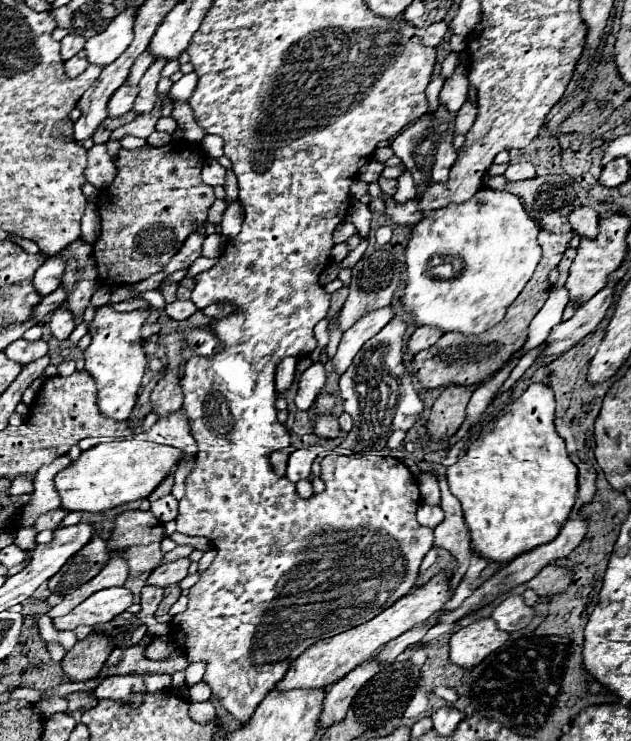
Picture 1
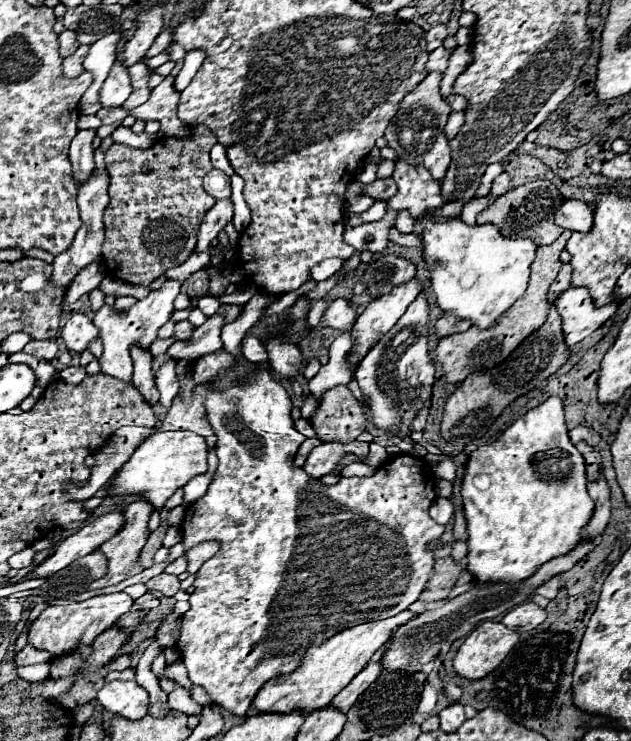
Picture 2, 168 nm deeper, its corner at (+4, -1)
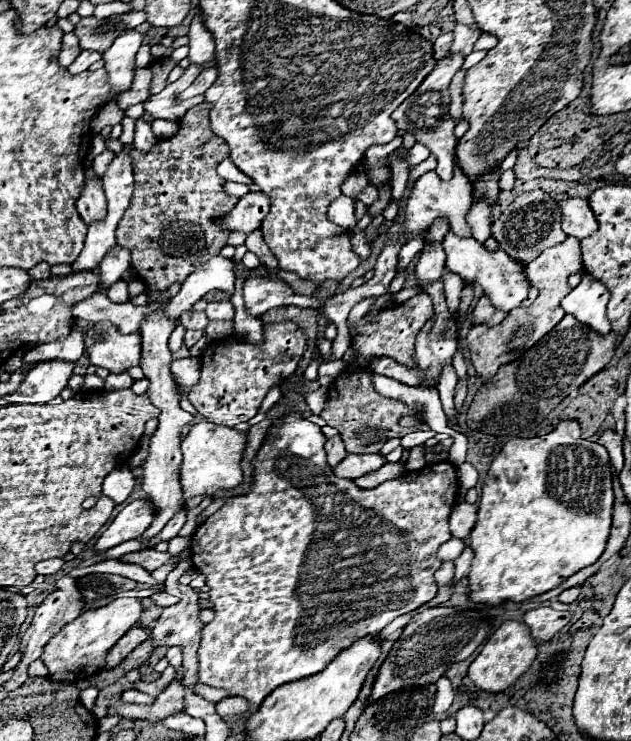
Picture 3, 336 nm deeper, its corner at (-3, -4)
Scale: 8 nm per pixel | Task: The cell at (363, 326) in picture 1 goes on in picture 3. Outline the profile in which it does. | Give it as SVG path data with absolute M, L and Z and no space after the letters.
M441 243L427 245L421 251L421 257L415 265L415 285L419 287L419 291L423 291L423 283L437 281L441 277L443 265L445 265L445 257L443 257Z

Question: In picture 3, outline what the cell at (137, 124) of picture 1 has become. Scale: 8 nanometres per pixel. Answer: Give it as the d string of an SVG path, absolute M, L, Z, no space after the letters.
M189 65L187 69L185 69L185 73L177 79L177 81L173 81L173 83L169 83L161 93L157 93L157 95L151 95L145 103L143 103L143 107L145 107L145 111L151 115L151 117L161 117L161 119L167 119L167 121L181 121L183 119L183 115L191 109L191 107L195 107L195 105L199 105L199 103L203 103L205 99L201 99L201 95L197 95L197 97L193 97L193 99L185 99L185 101L179 101L177 97L179 97L179 93L183 91L183 89L187 89L193 81L195 81L195 77L199 75L199 67L195 67L195 65Z

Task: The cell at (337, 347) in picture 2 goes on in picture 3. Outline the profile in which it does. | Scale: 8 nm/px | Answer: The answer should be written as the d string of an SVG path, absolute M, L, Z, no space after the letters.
M371 373L373 389L385 397L393 397L401 403L405 403L409 409L419 411L423 423L435 431L435 433L447 433L447 419L441 409L439 393L437 389L421 389L421 387L409 387L405 383L399 383L395 379Z

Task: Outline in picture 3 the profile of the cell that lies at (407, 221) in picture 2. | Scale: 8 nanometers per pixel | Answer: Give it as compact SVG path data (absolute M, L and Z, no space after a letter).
M415 235L413 239L409 239L409 241L403 245L401 253L399 253L399 265L397 265L397 269L405 269L405 267L409 265L409 261L411 261L423 247L425 247L425 243L423 243L423 237L421 237L421 235Z

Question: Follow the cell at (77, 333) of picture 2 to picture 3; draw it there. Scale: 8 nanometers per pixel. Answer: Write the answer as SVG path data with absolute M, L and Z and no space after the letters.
M107 321L95 323L85 333L85 351L93 365L121 373L139 365L139 333L123 335Z

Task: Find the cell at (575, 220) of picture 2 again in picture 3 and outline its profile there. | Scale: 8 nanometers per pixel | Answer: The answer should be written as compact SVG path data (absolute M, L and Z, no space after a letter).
M587 199L561 201L561 215L561 227L571 237L585 239L597 231L597 219Z

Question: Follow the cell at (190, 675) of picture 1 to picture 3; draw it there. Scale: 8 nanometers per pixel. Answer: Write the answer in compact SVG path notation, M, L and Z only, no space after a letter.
M227 697L227 699L221 699L219 703L215 703L215 709L221 717L225 715L235 715L235 713L243 713L249 709L247 701L243 701L241 697Z

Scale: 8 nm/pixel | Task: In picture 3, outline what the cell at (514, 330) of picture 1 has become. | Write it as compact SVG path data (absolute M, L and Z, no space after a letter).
M567 237L563 243L545 249L537 259L527 263L527 277L529 277L531 285L535 285L539 289L539 297L533 301L533 305L513 309L495 327L473 325L469 335L465 337L471 365L475 367L475 373L483 381L489 381L501 365L511 363L517 357L521 357L529 347L533 347L543 335L547 335L563 319L565 311L561 309L559 303L571 291L567 285L567 279L569 279L569 275L573 275L581 269L583 269L581 249L579 249L579 239L575 239L575 237Z

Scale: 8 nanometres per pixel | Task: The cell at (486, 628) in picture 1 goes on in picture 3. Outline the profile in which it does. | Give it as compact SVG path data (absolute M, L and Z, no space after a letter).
M505 621L501 623L501 627L497 627L497 631L485 641L481 653L473 659L473 663L469 665L467 677L483 691L489 693L499 693L503 689L507 689L511 683L517 681L519 675L523 675L527 671L527 667L533 663L535 655L537 655L537 647L535 647L535 639L531 637L527 625L519 623L519 621Z

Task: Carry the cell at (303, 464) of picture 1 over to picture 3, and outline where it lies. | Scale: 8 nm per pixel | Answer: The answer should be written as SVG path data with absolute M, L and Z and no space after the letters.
M371 453L371 455L347 455L339 465L333 467L333 473L337 477L345 477L345 479L355 479L361 477L369 471L379 469L385 463L381 453Z

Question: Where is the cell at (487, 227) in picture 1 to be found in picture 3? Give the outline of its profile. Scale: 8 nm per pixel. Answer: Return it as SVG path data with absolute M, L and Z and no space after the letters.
M451 231L445 235L443 239L443 249L445 249L445 265L457 273L463 281L471 283L471 285L481 285L483 295L491 301L491 305L497 311L505 311L509 313L511 309L519 307L521 301L527 297L529 291L529 279L525 275L525 265L521 261L511 259L503 249L495 249L489 251L483 243L479 243L473 237L455 237Z

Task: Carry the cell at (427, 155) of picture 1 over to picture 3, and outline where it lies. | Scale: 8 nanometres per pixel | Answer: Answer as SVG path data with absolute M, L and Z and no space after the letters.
M449 55L443 61L439 61L435 71L421 83L421 87L413 95L409 95L391 115L401 133L413 133L415 141L431 151L431 155L437 159L435 171L445 181L453 175L455 145L457 145L457 139L453 135L455 121L449 115L449 81L461 69L461 65L463 65L463 55Z

